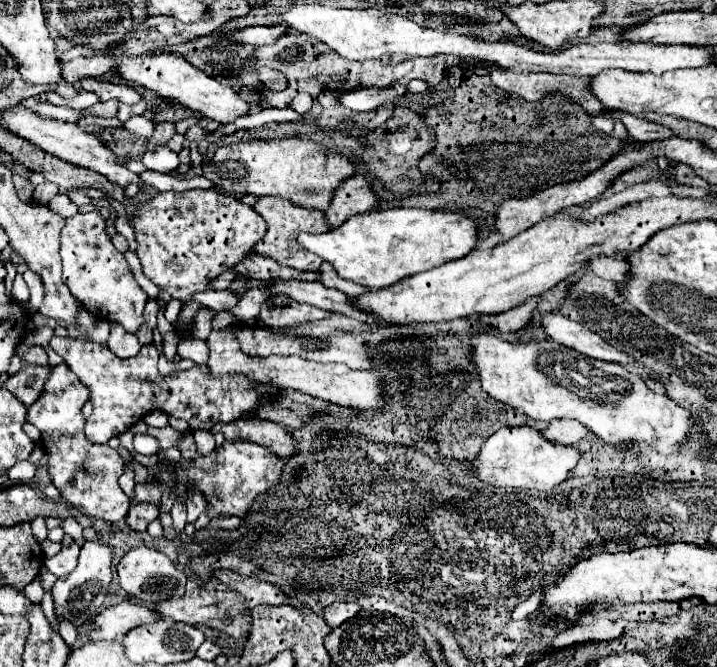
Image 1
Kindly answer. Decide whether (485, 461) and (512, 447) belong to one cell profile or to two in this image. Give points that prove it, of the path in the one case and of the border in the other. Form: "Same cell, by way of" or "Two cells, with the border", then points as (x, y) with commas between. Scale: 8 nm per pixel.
Same cell, by way of (498, 453)

